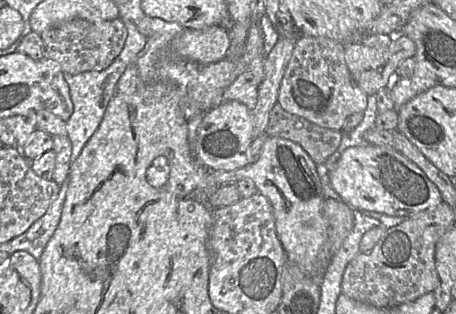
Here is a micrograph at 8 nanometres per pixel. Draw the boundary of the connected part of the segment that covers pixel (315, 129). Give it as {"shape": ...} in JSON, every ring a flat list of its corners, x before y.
{"shape":[[276,104,269,113,267,136,289,139,299,144,316,165,323,164,339,147,341,130,324,128,283,110]]}

